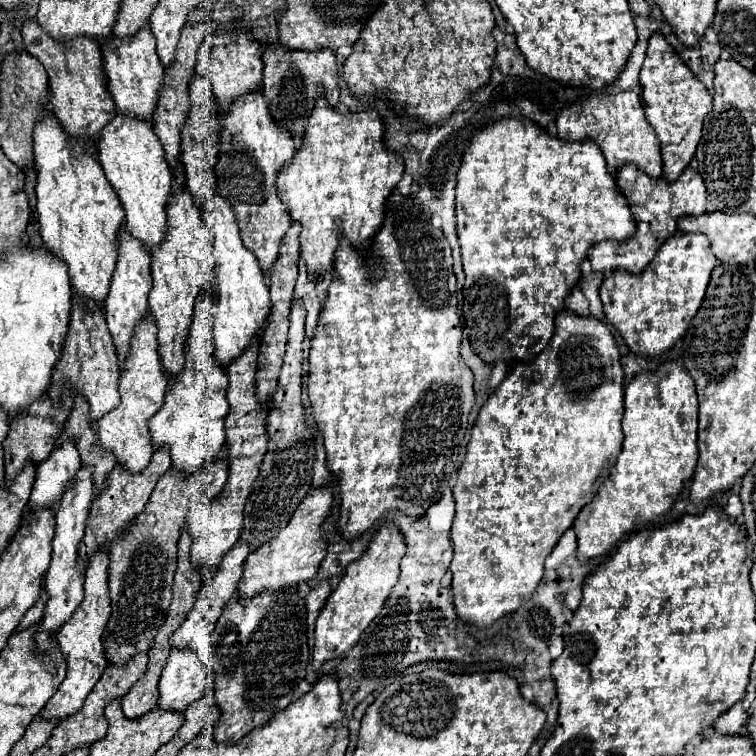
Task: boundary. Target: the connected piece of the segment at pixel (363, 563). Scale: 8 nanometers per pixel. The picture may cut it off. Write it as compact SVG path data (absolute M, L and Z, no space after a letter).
M383 524L375 536L371 538L367 550L345 568L345 574L337 588L327 598L315 628L315 650L313 650L313 666L319 668L331 658L345 654L353 644L357 644L363 630L371 624L371 620L383 608L387 596L391 594L397 578L399 578L399 562L405 554L405 538L395 524Z

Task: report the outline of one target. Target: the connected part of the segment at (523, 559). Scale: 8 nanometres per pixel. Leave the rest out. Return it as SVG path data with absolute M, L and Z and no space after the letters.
M563 308L563 312L557 312L555 334L553 334L553 340L547 344L545 352L541 352L541 356L537 356L537 360L533 360L533 364L515 364L509 370L509 374L505 376L505 380L495 388L495 392L489 396L489 400L479 410L477 422L471 430L471 440L467 444L467 456L459 468L459 478L453 488L457 512L455 512L455 520L453 520L453 528L451 528L451 540L455 546L455 554L451 560L451 572L453 572L453 602L455 602L455 610L461 620L471 622L479 628L487 628L497 618L515 612L525 600L529 600L529 596L535 592L535 588L543 576L545 558L551 554L551 550L555 548L555 544L563 536L563 532L573 526L573 520L577 518L581 508L587 502L591 502L599 484L607 480L609 470L613 468L613 464L621 452L621 442L624 439L623 432L621 432L621 418L624 413L625 374L619 358L621 356L619 356L615 338L603 320L593 320L593 316L579 316L579 314L571 312L569 308Z

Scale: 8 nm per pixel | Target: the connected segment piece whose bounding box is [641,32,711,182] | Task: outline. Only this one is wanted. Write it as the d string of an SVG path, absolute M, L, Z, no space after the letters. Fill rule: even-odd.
M655 32L649 38L647 56L641 68L641 88L645 116L661 140L663 176L673 182L679 178L679 174L695 154L695 148L701 140L703 118L711 110L711 94L689 70L689 66L679 58L679 54L673 50L673 46L665 40L661 32Z

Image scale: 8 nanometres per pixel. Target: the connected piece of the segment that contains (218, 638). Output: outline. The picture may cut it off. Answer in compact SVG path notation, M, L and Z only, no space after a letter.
M297 586L285 592L257 594L247 602L233 598L211 632L215 646L213 684L221 708L221 718L215 724L217 742L239 742L251 730L265 726L275 712L287 708L311 660L305 600L297 596Z

